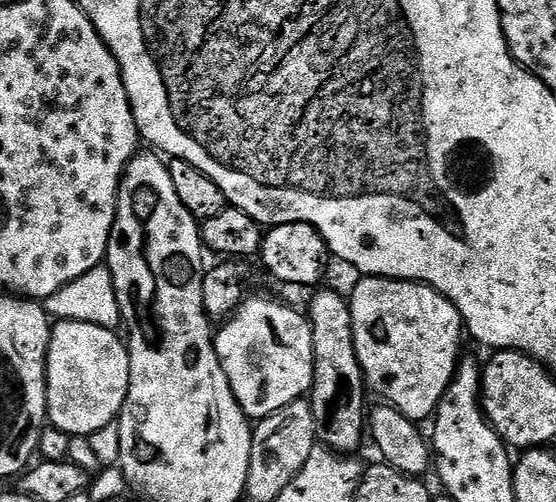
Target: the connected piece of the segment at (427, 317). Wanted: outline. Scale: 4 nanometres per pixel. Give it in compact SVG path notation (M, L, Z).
M367 276L361 280L354 294L349 294L348 300L352 311L356 355L360 359L362 374L366 377L367 390L396 411L408 415L408 419L415 423L429 422L444 391L448 391L464 353L464 322L460 311L442 293L438 293L431 285L423 285L421 281L396 281L392 277Z

